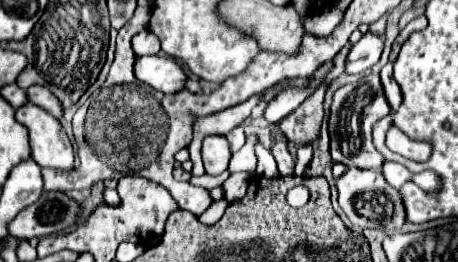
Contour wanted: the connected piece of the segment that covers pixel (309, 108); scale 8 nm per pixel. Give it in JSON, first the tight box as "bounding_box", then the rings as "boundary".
{"bounding_box":[281,82,329,146],"boundary":[[[329,82],[321,84],[321,88],[309,100],[305,100],[305,104],[301,104],[301,108],[293,110],[287,118],[283,118],[281,134],[289,142],[297,146],[307,146],[319,140],[321,122],[323,122],[323,100],[327,88]]]}

